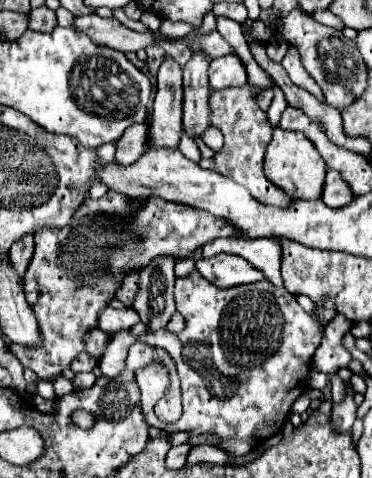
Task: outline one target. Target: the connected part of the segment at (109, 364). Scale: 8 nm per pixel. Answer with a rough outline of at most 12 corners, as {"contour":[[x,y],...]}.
{"contour":[[116,332],[102,354],[98,368],[104,376],[118,376],[126,366],[130,346]]}

